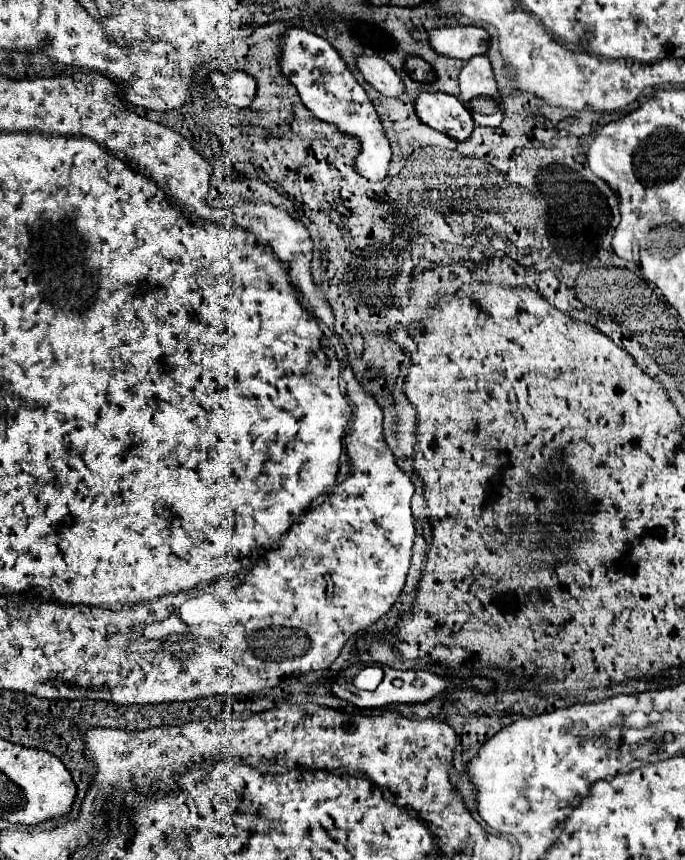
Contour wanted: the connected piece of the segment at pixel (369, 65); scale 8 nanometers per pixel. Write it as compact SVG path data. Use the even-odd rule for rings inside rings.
M362 55L358 57L358 69L364 79L386 97L400 97L404 93L402 79L394 73L390 63L386 63L378 55Z

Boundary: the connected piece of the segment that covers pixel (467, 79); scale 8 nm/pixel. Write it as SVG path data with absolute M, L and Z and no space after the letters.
M486 55L472 57L460 71L460 95L464 103L468 103L478 95L486 95L498 101L500 105L500 91Z

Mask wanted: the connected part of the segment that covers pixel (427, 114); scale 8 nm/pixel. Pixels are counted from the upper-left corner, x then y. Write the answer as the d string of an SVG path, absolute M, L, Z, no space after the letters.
M422 91L416 97L416 113L422 123L456 141L466 141L474 131L470 111L454 95Z

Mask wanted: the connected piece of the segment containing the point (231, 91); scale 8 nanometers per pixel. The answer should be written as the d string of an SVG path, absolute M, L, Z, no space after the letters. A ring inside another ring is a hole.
M240 71L230 73L212 73L210 81L216 81L214 89L218 97L224 97L228 105L234 107L250 107L256 95L256 81Z

